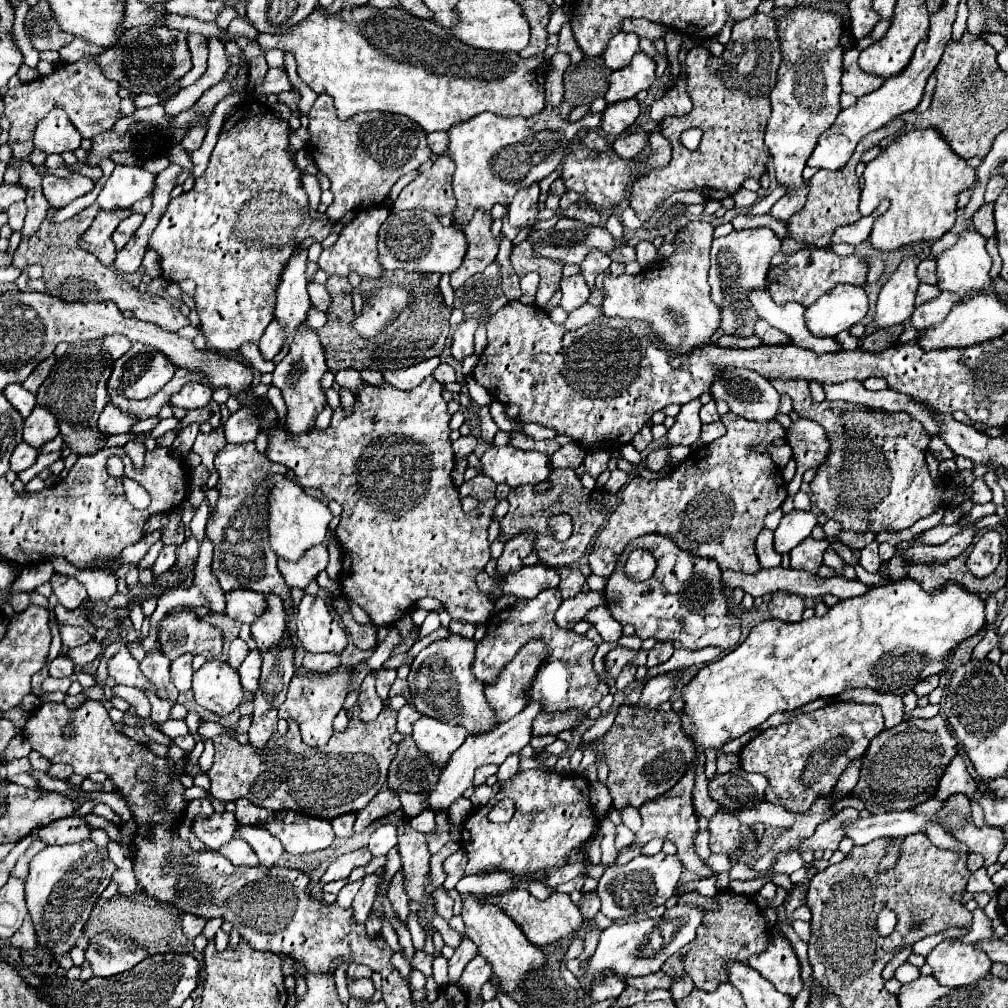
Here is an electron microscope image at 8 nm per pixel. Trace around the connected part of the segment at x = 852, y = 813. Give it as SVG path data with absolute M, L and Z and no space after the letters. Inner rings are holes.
M845 808L839 814L833 816L833 820L827 820L827 824L821 824L811 836L811 840L805 840L799 846L799 852L803 850L837 850L839 842L845 838L845 826L859 820L859 812L855 808Z

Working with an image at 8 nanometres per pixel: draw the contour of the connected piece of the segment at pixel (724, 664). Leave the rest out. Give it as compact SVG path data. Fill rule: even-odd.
M903 578L903 580L895 580L895 582L889 582L887 586L877 586L877 588L871 588L871 592L859 596L859 598L849 598L849 600L841 600L839 604L835 604L833 608L827 610L825 616L813 616L809 620L801 620L801 622L783 622L783 620L765 620L765 622L759 622L751 628L749 636L745 638L743 644L739 644L735 650L731 650L727 656L723 656L721 660L717 662L711 662L707 666L703 666L697 676L683 688L683 698L685 698L685 716L683 716L683 728L685 732L693 738L695 744L699 744L703 750L707 748L721 748L725 742L733 740L733 738L739 738L741 734L753 730L753 728L759 728L771 714L775 712L785 712L785 710L795 710L811 700L817 700L817 698L835 698L839 696L841 692L845 690L851 690L851 688L873 688L881 694L895 694L895 696L905 696L907 692L913 690L913 686L919 682L919 680L925 680L927 676L933 676L933 674L943 674L945 668L947 668L947 662L949 662L949 656L951 652L967 638L975 636L981 628L985 626L985 602L979 594L971 594L967 588L963 588L961 584L955 584L955 582L949 582L945 586L941 586L939 590L935 592L927 592L921 588L921 584L913 578Z

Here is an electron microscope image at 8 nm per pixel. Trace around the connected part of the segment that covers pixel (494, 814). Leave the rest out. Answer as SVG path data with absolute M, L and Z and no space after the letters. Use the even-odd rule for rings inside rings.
M501 800L501 802L497 802L491 810L489 810L489 820L491 822L509 822L511 820L511 816L513 816L513 812L515 812L515 804L513 804L513 800Z

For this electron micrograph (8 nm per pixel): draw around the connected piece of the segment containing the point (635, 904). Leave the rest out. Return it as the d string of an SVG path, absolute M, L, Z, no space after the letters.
M663 852L655 856L637 856L625 866L611 866L599 878L599 886L597 886L597 894L601 898L601 912L607 918L617 920L663 906L675 894L681 872L683 872L683 864L679 862L679 858L667 856Z

